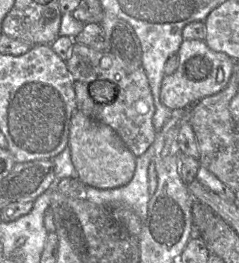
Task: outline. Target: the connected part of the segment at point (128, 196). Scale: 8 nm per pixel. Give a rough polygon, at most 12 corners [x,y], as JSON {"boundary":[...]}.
{"boundary":[[152,145],[139,157],[129,183],[112,189],[85,185],[98,206],[124,204],[143,221],[148,213]]}

